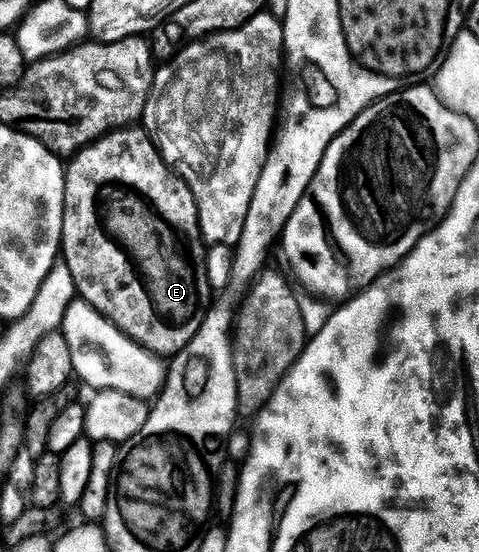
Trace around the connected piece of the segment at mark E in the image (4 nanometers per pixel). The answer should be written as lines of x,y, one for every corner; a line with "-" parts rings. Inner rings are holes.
129,125
108,132
71,156
64,172
62,261
70,269
76,294
83,302
98,309
98,313
107,317
119,331
141,343
146,350
161,357
175,357
179,351
186,349
186,345
190,345
194,333
202,329
213,306
214,292
208,283
204,264
206,247
201,242
200,218
193,191
164,159
156,163
160,152
156,147
148,147
151,140
143,126
-
136,167
158,171
158,181
156,177
142,177
142,185
146,183
148,187
134,189
129,185
128,175
124,175
124,171
136,171
-
167,221
192,239
185,247
180,244
175,229

